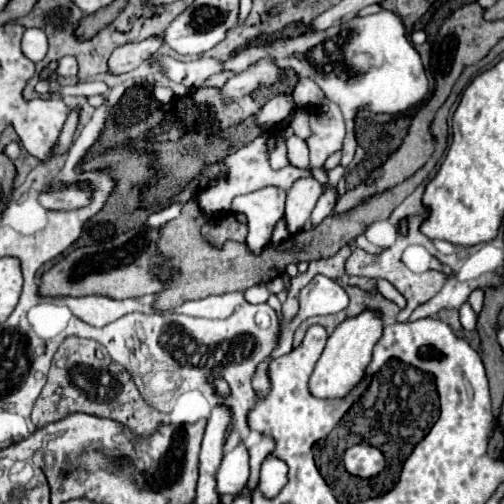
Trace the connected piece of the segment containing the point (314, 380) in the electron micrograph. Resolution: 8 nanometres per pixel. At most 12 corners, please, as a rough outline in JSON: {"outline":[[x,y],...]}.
{"outline":[[366,310],[332,332],[310,394],[342,398],[366,376],[382,320]]}

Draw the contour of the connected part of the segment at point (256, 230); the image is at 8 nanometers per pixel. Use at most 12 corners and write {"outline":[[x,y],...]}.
{"outline":[[274,186],[234,198],[248,216],[244,244],[260,256],[284,218],[286,192]]}

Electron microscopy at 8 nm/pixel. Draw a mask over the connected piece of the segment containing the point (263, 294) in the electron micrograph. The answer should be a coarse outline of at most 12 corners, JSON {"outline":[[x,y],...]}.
{"outline":[[256,284],[244,292],[244,300],[260,304],[268,300],[268,288]]}

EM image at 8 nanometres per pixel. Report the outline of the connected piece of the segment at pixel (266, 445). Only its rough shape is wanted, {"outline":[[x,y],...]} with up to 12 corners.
{"outline":[[274,440],[250,448],[250,488],[258,484],[258,468],[274,448]]}

